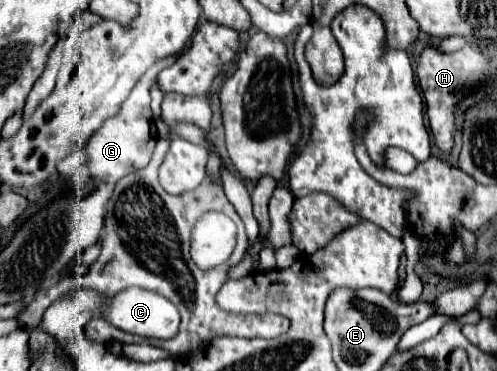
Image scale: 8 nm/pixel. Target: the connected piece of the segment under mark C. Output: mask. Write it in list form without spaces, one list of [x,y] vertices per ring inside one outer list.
[[[130,287],[124,289],[122,293],[118,293],[110,303],[108,303],[108,319],[114,327],[134,333],[134,335],[142,335],[142,337],[154,337],[154,339],[170,339],[178,333],[178,325],[180,325],[180,313],[178,309],[174,309],[174,305],[148,289],[140,289],[140,287]]]

